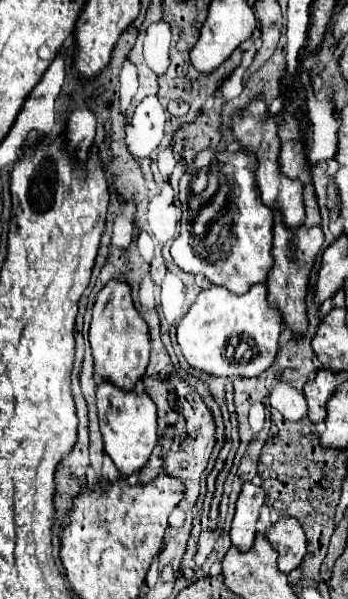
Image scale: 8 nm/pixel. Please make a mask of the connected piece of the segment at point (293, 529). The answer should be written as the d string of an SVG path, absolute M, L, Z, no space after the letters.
M285 516L279 522L275 522L267 532L267 540L279 554L279 570L289 574L293 568L297 568L303 562L305 556L305 532L301 524L295 520L295 516Z

